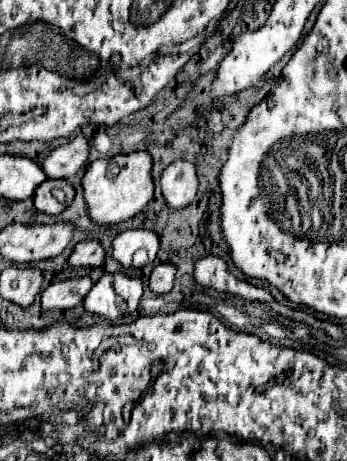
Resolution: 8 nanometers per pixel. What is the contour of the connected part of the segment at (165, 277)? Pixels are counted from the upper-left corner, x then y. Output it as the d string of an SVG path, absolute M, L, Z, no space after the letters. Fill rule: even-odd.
M168 263L154 267L152 273L150 273L150 279L148 279L150 291L154 295L166 295L166 293L170 293L170 289L174 285L174 273L176 273L174 265L168 265Z

